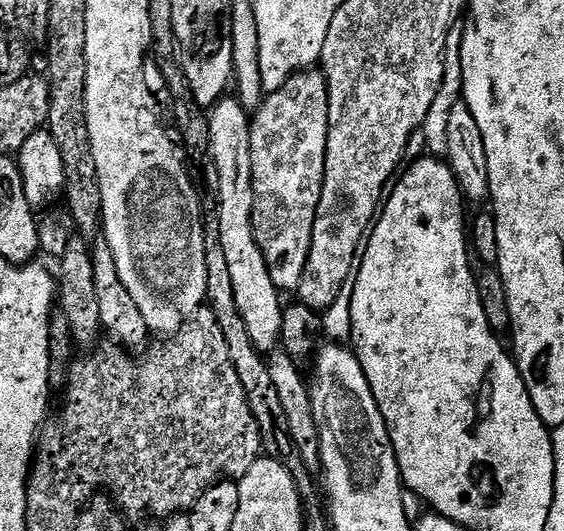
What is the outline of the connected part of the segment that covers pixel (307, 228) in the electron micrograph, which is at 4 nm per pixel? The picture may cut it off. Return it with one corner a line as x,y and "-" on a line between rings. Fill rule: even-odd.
300,70
288,79
281,88
267,97
268,101
251,117
249,130
250,166
252,167
253,184
253,216
252,224
256,241
264,252
265,262
274,264
303,264
308,265
308,259
312,253
312,235
314,234
314,222
318,214
318,202
322,198
322,186
324,185
324,163
326,162
326,146
328,145
328,82
320,70

